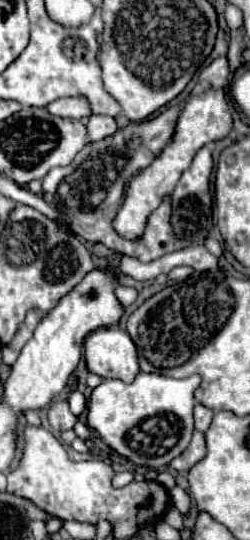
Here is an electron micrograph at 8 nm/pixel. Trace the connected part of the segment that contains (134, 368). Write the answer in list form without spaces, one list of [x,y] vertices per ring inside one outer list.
[[[101,327],[85,339],[87,369],[103,379],[135,381],[139,373],[137,349],[127,331]]]

